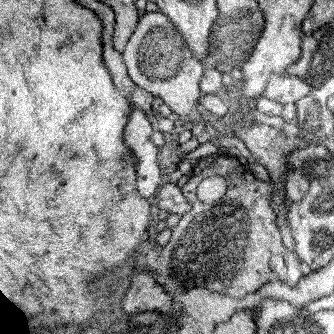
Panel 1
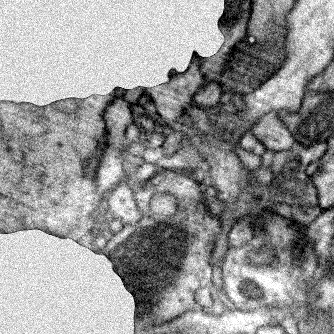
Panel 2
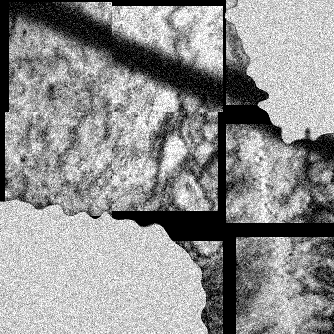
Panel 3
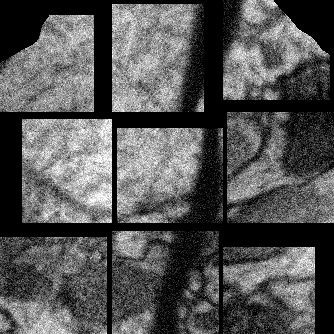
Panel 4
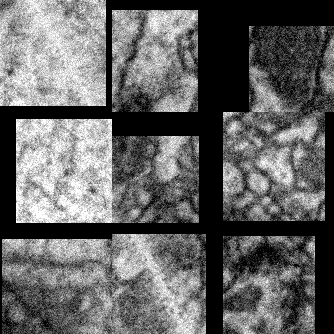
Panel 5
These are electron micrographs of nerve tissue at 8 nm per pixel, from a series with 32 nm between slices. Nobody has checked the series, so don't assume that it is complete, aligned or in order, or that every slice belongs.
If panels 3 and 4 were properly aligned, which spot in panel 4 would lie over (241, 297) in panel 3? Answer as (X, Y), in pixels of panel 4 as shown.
(121, 312)

